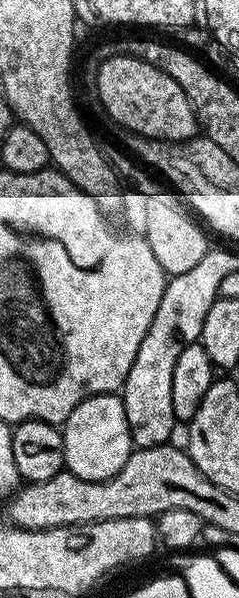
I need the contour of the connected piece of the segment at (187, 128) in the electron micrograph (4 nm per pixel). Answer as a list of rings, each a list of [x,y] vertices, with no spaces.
[[[108,57],[96,66],[97,68],[97,97],[105,108],[105,113],[117,125],[122,125],[122,130],[138,133],[141,137],[154,137],[156,141],[188,141],[191,137],[198,136],[199,122],[193,104],[187,99],[183,87],[171,79],[163,71],[151,67],[138,57]]]

